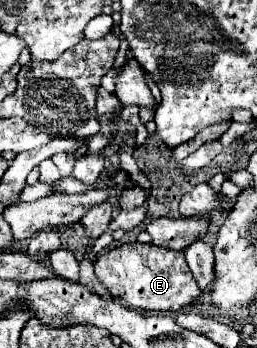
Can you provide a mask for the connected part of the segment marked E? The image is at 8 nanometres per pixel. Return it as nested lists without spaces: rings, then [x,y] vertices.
[[[127,242],[107,250],[105,254],[97,256],[95,274],[111,292],[111,296],[119,298],[131,308],[175,312],[201,298],[201,288],[187,266],[185,254],[173,252],[171,248],[157,248],[155,244]]]

